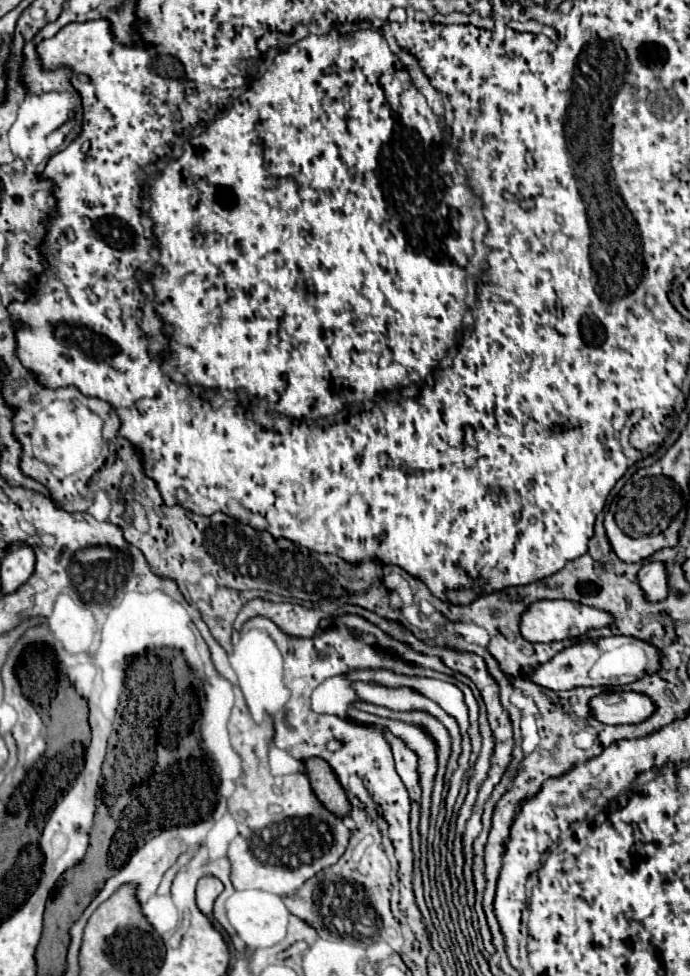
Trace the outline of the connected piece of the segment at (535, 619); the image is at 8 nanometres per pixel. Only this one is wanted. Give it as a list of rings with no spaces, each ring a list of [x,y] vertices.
[[[538,601],[538,603],[532,603],[522,615],[520,631],[528,641],[552,643],[552,641],[564,641],[564,639],[578,639],[586,635],[590,629],[608,627],[612,621],[614,617],[608,611],[598,611],[596,607],[590,607],[590,605],[582,605],[574,601]]]

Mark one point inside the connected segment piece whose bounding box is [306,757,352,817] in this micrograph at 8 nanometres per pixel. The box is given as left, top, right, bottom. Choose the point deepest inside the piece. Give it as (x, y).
(331, 793)

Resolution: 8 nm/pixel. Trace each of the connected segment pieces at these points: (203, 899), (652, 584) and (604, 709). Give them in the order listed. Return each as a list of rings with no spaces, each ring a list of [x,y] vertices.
[[[206,875],[206,877],[202,877],[202,879],[198,881],[198,887],[196,887],[196,903],[198,903],[200,911],[202,911],[206,917],[214,919],[212,907],[214,907],[216,897],[218,897],[222,891],[224,891],[224,885],[222,885],[222,881],[220,881],[218,877],[214,877],[214,875]]]
[[[650,561],[642,565],[638,573],[640,587],[644,589],[646,597],[650,601],[662,601],[668,595],[668,573],[666,573],[666,563],[660,561]]]
[[[610,691],[590,701],[592,715],[606,725],[634,725],[654,715],[654,701],[636,691]]]

